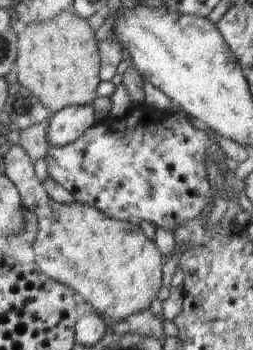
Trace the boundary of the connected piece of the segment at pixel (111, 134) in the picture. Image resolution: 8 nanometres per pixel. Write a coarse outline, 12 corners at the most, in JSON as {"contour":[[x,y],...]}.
{"contour":[[135,104],[67,146],[49,176],[109,218],[173,233],[210,212],[186,112]]}

